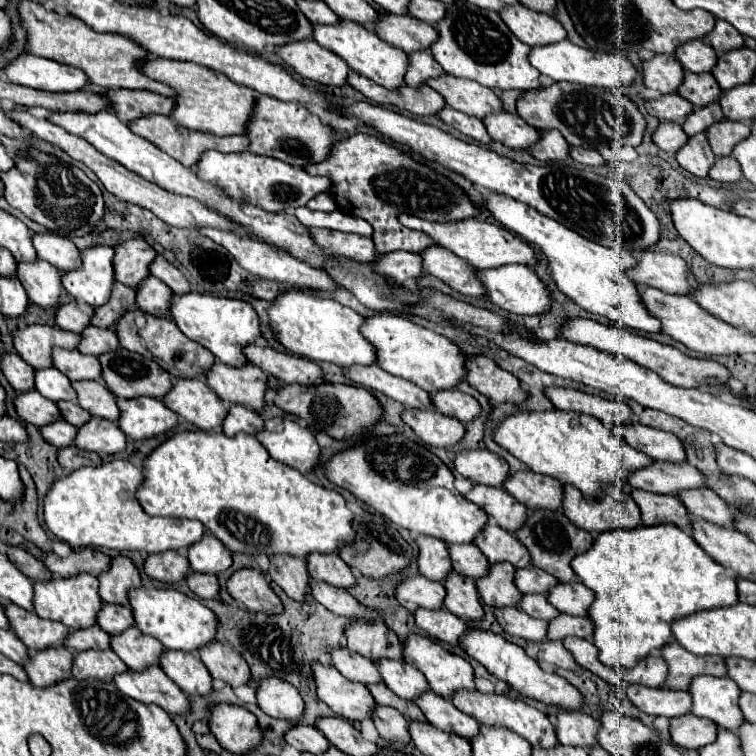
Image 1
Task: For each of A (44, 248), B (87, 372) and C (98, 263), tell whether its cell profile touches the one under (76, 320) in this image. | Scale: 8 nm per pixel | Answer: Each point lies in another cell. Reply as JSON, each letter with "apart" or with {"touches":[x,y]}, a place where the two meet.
{"A":"apart","B":"apart","C":{"touches":[86,303]}}

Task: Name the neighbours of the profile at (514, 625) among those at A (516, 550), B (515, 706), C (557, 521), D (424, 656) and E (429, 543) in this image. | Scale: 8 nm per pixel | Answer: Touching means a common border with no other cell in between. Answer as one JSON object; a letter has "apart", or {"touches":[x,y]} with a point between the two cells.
{"A":"apart","B":"apart","C":"apart","D":"apart","E":"apart"}

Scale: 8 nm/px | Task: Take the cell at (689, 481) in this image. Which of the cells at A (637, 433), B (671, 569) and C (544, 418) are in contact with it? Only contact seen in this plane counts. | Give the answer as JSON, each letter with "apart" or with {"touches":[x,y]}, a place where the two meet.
{"A":{"touches":[670,462]},"B":"apart","C":{"touches":[639,469]}}

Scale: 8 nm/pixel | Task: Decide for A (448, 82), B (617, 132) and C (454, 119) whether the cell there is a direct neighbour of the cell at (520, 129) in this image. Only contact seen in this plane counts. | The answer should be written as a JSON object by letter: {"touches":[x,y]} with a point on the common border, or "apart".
{"A":{"touches":[493,114]},"B":{"touches":[528,123]},"C":{"touches":[487,131]}}

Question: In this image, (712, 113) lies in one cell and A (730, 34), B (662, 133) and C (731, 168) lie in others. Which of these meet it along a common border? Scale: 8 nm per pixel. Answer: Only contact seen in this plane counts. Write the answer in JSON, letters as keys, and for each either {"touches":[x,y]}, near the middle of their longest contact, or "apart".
{"A":"apart","B":{"touches":[684,131]},"C":"apart"}

